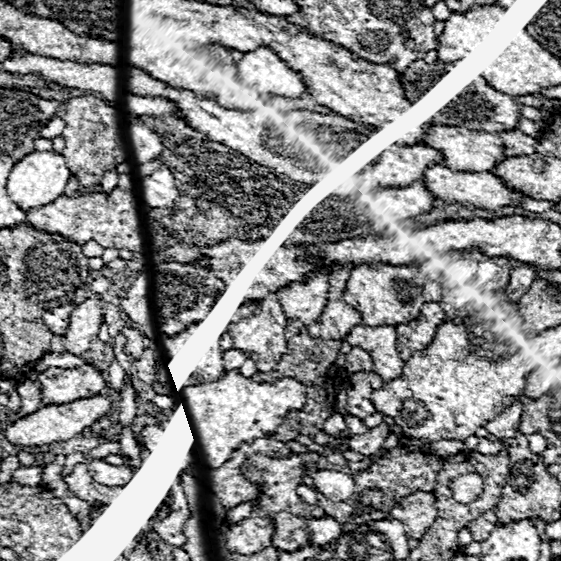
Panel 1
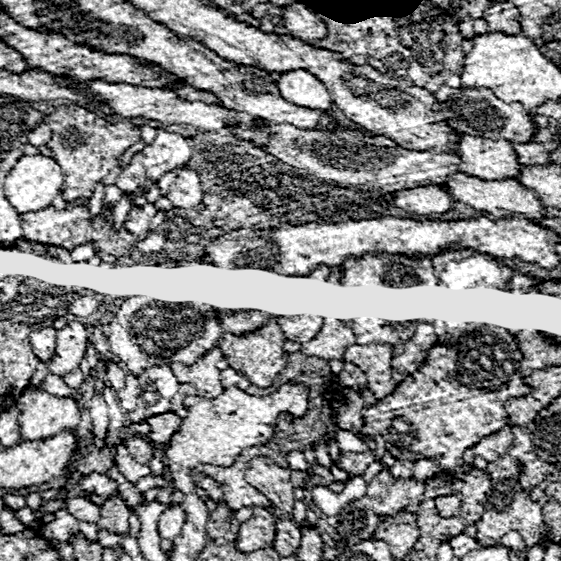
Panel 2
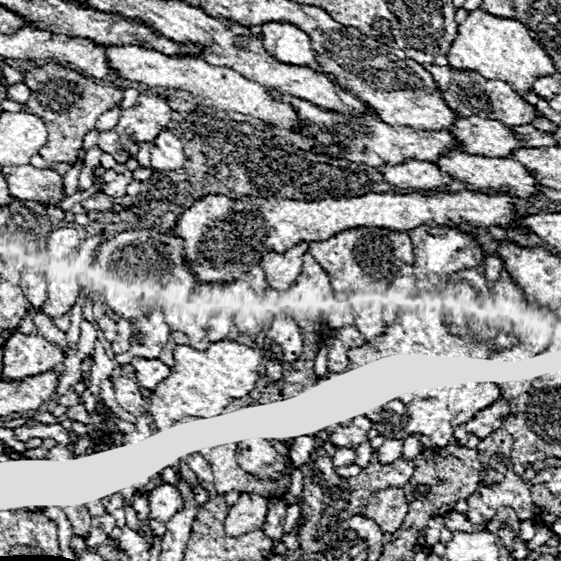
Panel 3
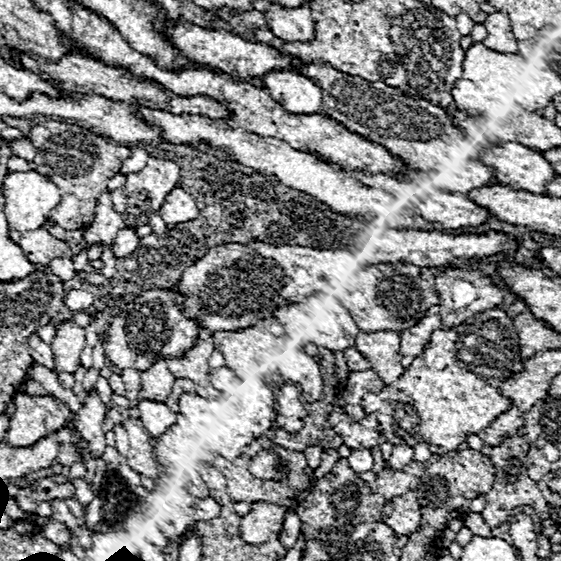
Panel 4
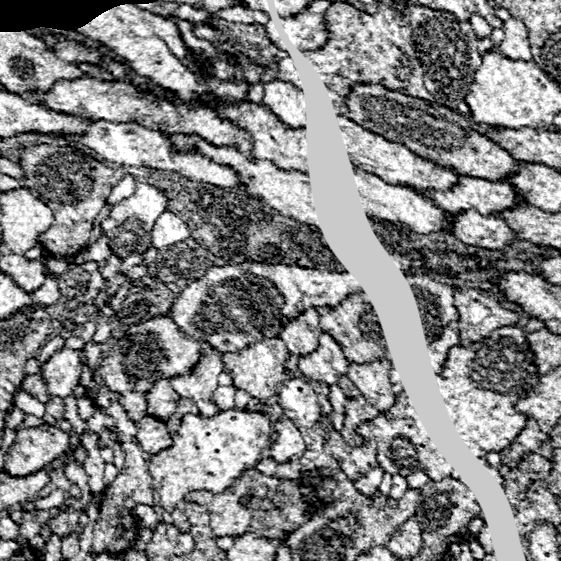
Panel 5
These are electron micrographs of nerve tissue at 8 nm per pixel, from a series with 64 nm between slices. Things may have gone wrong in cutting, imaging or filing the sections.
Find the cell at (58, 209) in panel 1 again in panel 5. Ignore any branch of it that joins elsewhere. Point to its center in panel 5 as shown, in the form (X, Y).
(29, 274)

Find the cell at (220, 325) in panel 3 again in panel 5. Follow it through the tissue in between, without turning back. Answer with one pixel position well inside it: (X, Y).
(226, 396)

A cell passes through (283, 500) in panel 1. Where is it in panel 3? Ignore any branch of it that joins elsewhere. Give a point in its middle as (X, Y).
(255, 453)

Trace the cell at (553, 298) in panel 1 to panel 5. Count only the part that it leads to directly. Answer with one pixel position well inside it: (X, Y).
(551, 349)

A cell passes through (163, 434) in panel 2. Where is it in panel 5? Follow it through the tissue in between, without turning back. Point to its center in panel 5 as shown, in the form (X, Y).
(153, 436)

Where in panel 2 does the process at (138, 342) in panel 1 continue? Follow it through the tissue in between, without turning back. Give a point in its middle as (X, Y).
(116, 377)

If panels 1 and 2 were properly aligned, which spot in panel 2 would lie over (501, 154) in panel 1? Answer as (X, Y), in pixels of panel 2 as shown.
(508, 160)

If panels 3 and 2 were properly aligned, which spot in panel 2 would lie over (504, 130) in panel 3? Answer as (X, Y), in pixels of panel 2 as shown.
(519, 152)

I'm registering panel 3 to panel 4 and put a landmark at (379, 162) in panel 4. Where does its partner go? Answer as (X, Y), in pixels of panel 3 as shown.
(368, 116)

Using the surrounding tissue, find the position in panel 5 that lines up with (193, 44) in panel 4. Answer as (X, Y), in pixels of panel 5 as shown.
(199, 60)

